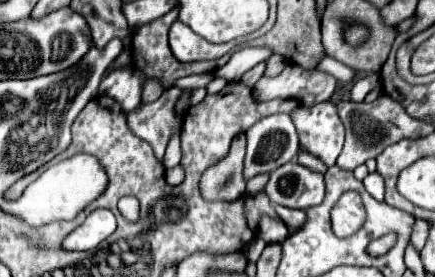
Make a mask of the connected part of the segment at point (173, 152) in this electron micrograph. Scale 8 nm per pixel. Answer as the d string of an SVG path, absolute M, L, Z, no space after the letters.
M175 133L173 139L171 139L169 145L167 145L165 159L161 161L161 165L163 165L165 169L169 169L169 167L179 165L179 161L181 161L181 145L179 145L179 133Z

